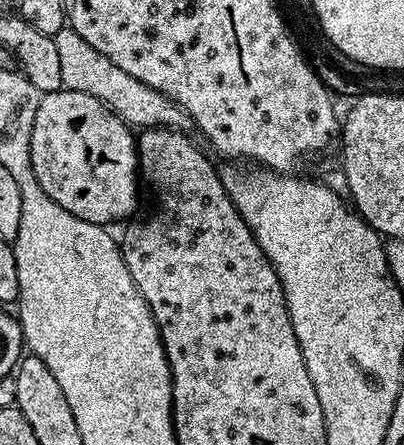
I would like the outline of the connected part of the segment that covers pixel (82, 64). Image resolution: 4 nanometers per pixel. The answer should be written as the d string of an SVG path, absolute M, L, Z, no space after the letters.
M63 25L55 34L54 44L58 48L63 89L94 96L114 111L129 128L184 128L184 125L189 125L190 119L178 103L150 88L150 84L142 84L142 80L134 80L134 76L122 72L114 60L106 60L102 52L90 48L90 44L86 44L86 40L82 40L72 26Z

